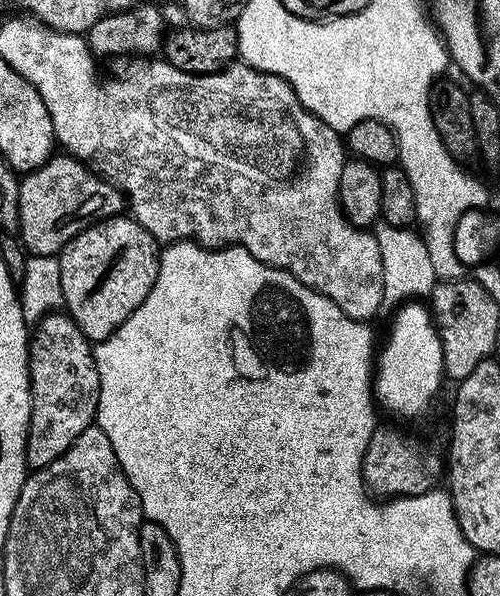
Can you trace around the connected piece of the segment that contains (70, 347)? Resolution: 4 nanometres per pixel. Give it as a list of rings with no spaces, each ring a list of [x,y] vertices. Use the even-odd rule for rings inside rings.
[[[65,312],[43,315],[33,327],[30,339],[30,430],[26,441],[26,465],[31,471],[52,464],[83,434],[95,425],[100,396],[100,372],[96,368],[94,346]]]

